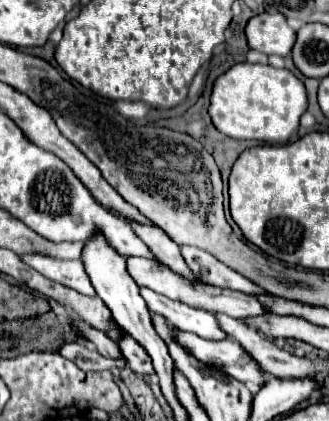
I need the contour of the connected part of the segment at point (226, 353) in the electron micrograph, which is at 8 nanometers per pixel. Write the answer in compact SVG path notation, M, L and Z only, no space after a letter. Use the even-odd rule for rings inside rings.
M180 330L176 332L176 340L200 362L220 368L232 378L244 382L252 390L252 394L256 394L262 388L264 384L262 368L258 368L258 364L250 360L250 354L246 354L246 350L238 342L234 340L212 342L192 332L180 332Z

